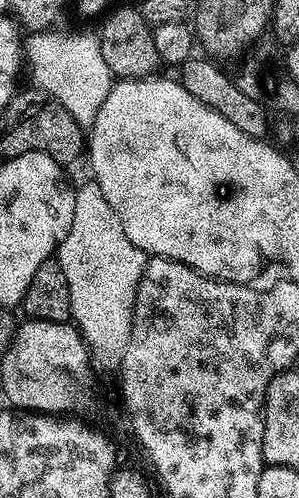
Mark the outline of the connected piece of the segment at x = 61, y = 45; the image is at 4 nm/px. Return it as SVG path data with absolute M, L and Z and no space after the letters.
M56 29L40 30L28 34L23 41L23 59L33 79L32 84L40 91L55 98L67 111L71 111L72 117L82 127L82 130L90 130L103 105L107 95L113 86L113 76L107 67L102 53L100 36L91 33L65 33Z

